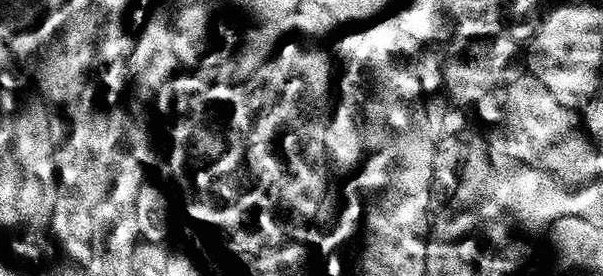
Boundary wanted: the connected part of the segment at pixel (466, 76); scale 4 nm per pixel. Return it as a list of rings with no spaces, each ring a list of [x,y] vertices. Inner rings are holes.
[[[496,36],[490,40],[476,41],[468,46],[471,46],[468,50],[463,50],[460,54],[453,55],[448,62],[442,63],[443,89],[456,107],[478,107],[479,101],[486,94],[498,89],[499,86],[508,86],[516,82],[518,78],[524,77],[521,46],[516,39],[510,36]]]

